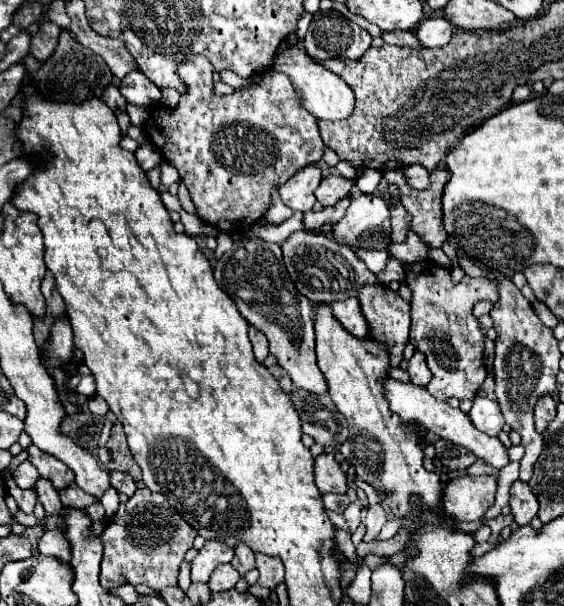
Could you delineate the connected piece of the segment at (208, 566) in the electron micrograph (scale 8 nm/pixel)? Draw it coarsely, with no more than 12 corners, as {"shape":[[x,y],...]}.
{"shape":[[205,541],[191,561],[191,579],[207,583],[219,563],[233,559],[223,541]]}

